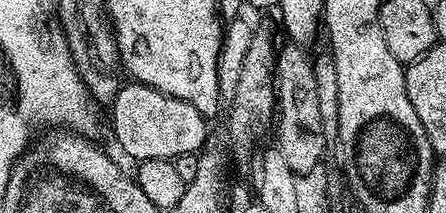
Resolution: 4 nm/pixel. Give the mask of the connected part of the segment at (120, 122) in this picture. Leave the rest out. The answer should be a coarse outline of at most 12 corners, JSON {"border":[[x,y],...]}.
{"border":[[126,81],[114,139],[134,161],[208,143],[196,105]]}

